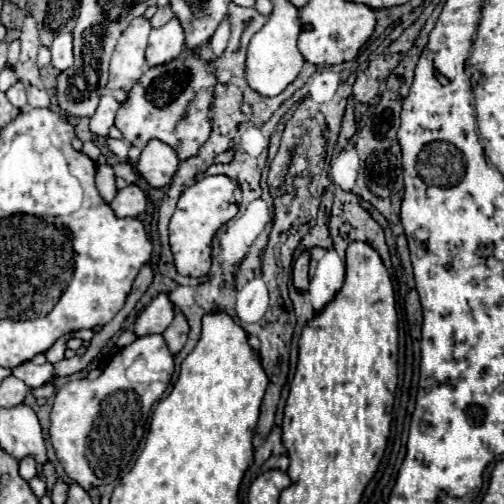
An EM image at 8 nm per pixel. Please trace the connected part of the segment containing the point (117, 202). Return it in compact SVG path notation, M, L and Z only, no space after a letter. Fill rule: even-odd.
M128 185L118 191L110 207L120 217L136 217L146 209L146 197L138 185Z

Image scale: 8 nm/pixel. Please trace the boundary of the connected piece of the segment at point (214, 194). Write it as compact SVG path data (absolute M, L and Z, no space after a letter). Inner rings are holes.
M212 175L188 187L180 197L178 207L170 219L170 247L180 275L186 277L210 275L214 235L224 223L228 223L238 213L238 201L234 197L236 187L238 183L228 175Z

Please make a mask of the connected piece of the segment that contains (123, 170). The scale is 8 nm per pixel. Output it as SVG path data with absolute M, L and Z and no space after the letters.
M120 161L120 163L116 163L112 169L114 169L114 175L116 177L122 177L122 179L126 179L128 183L136 183L138 181L138 173L134 171L134 161Z

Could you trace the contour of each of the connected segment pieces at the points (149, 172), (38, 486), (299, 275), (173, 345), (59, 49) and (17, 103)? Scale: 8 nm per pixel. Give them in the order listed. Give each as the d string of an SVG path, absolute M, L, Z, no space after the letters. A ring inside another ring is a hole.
M152 139L138 159L138 173L148 181L152 187L166 187L170 185L176 169L178 169L178 157L174 149L158 139Z
M37 474L29 481L30 488L36 498L40 500L46 492L46 479L43 475Z
M304 251L294 263L294 285L300 291L308 289L308 267L310 267L310 251Z
M178 311L174 315L174 321L168 325L168 329L162 335L164 335L164 341L166 341L168 349L172 353L178 353L184 347L186 337L188 337L188 321L186 321L186 317Z
M60 33L52 41L50 51L52 51L52 65L60 71L68 69L74 63L74 59L72 59L72 33Z
M16 81L16 83L6 91L6 95L8 95L8 99L10 99L10 103L12 103L14 107L22 109L22 107L26 105L26 91L24 91L24 85L22 85L20 81Z

